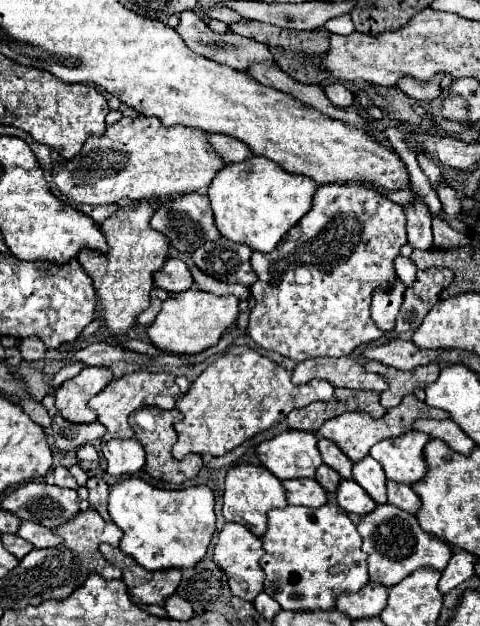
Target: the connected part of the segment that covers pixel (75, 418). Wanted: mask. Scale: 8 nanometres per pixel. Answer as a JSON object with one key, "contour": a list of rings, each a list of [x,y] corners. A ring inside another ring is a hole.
{"contour":[[[85,366],[75,378],[63,382],[55,390],[55,406],[59,414],[75,424],[91,424],[95,422],[95,412],[87,408],[89,398],[99,394],[109,382],[113,380],[113,374],[109,368],[95,368]]]}

